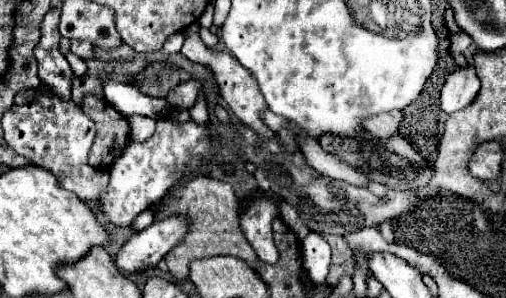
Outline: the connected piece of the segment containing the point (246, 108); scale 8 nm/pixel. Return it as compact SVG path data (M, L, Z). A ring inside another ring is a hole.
M195 22L193 26L187 28L187 38L185 38L185 44L183 44L183 48L181 48L183 56L187 56L191 62L203 64L205 68L211 70L211 74L213 74L213 78L215 78L219 90L221 90L223 100L227 102L227 106L231 108L231 112L233 112L233 116L235 116L237 120L241 120L243 124L251 126L251 128L257 130L261 136L271 138L273 132L267 130L267 128L263 126L261 118L259 118L261 110L265 110L267 106L265 106L265 98L263 98L263 94L261 94L261 90L259 90L259 86L257 86L257 80L255 80L253 74L251 74L247 68L243 68L241 62L237 62L237 58L233 58L231 54L221 52L221 50L211 50L211 48L207 48L207 46L201 42L201 38L199 38L199 28L201 28L199 22Z

